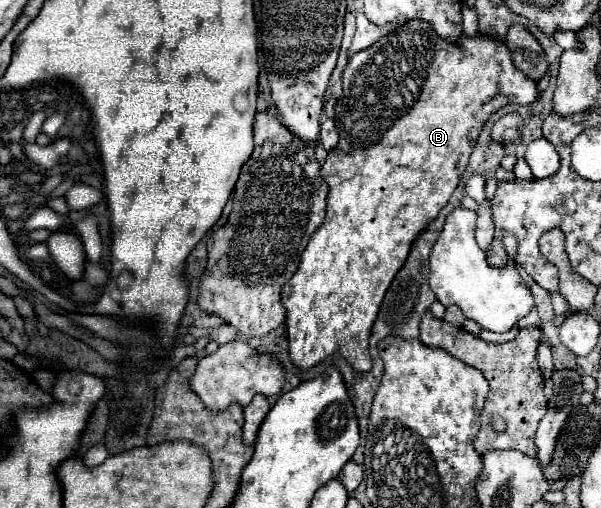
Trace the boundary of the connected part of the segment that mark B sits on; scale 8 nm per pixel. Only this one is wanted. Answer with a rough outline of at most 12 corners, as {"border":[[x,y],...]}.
{"border":[[407,21],[349,59],[289,357],[371,371],[383,295],[493,111],[503,43]]}

